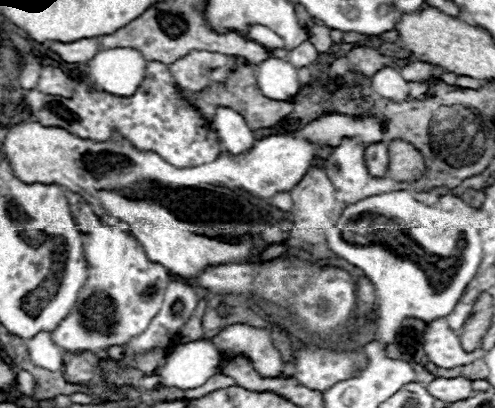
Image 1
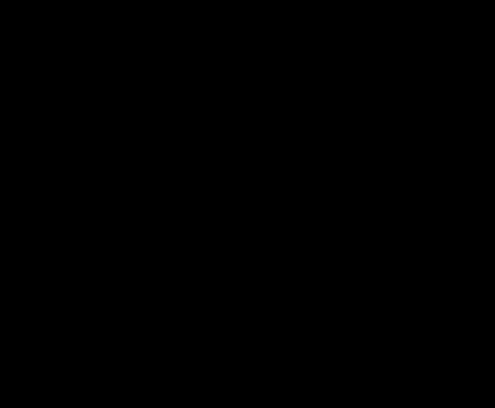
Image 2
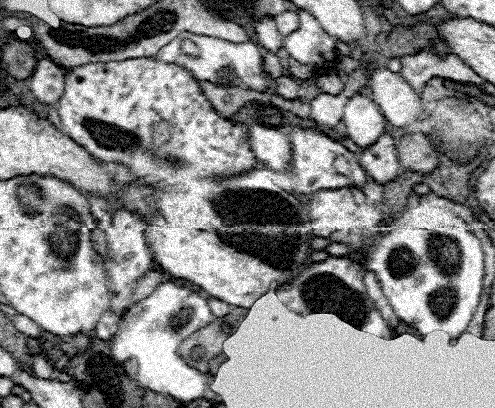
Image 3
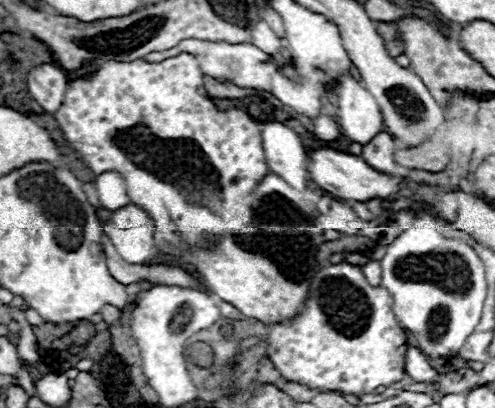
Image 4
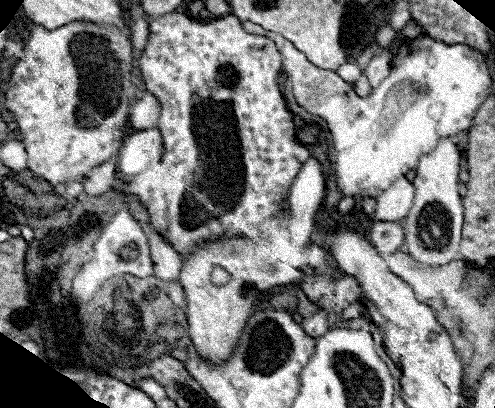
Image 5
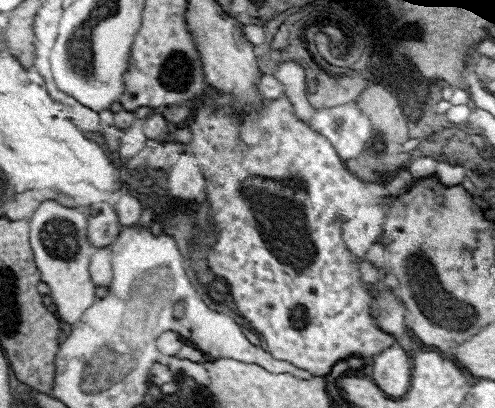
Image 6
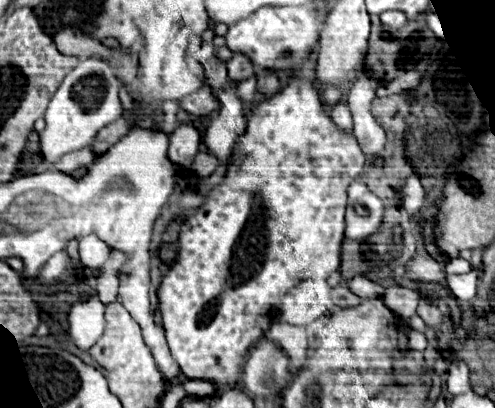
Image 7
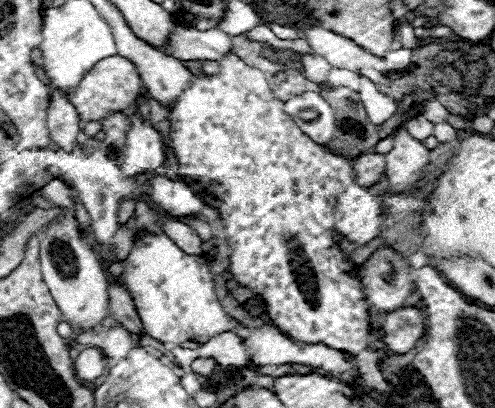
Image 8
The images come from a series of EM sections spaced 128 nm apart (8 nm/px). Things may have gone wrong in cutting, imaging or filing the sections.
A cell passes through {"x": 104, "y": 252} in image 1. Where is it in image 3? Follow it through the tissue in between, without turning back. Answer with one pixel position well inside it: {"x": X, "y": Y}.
{"x": 129, "y": 257}

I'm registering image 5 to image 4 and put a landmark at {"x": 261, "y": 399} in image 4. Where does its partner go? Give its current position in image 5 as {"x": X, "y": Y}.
{"x": 138, "y": 366}

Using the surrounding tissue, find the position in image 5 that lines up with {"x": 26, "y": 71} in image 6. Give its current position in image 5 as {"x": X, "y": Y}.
{"x": 417, "y": 399}

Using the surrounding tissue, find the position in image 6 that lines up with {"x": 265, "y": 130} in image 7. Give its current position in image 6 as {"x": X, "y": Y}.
{"x": 209, "y": 139}

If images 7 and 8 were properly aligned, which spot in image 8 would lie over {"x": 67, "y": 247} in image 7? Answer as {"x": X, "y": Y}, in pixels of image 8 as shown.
{"x": 184, "y": 378}

